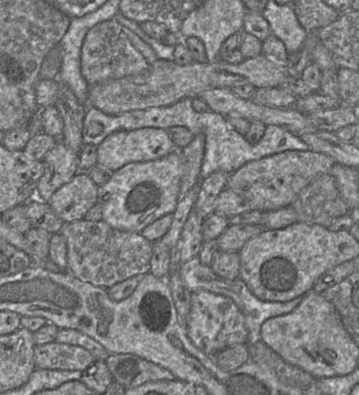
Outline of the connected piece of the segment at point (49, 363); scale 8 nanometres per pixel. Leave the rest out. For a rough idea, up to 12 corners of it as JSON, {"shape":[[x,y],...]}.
{"shape":[[36,345],[37,369],[83,372],[96,358],[81,346]]}

